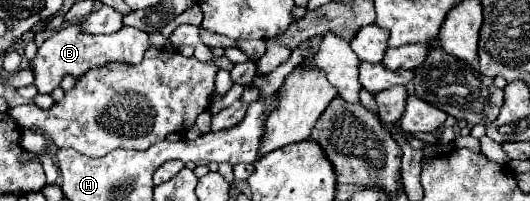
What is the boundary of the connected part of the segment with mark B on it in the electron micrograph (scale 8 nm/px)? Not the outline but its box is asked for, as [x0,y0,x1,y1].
[29,24,147,94]

